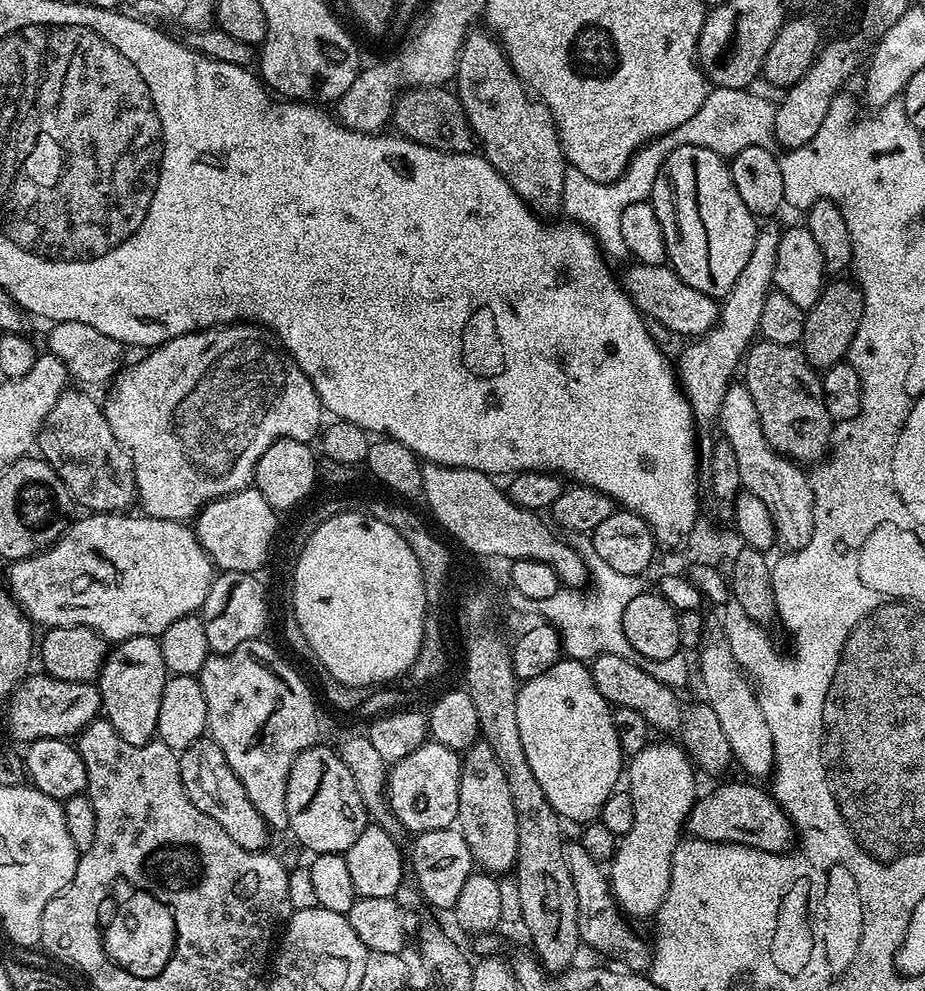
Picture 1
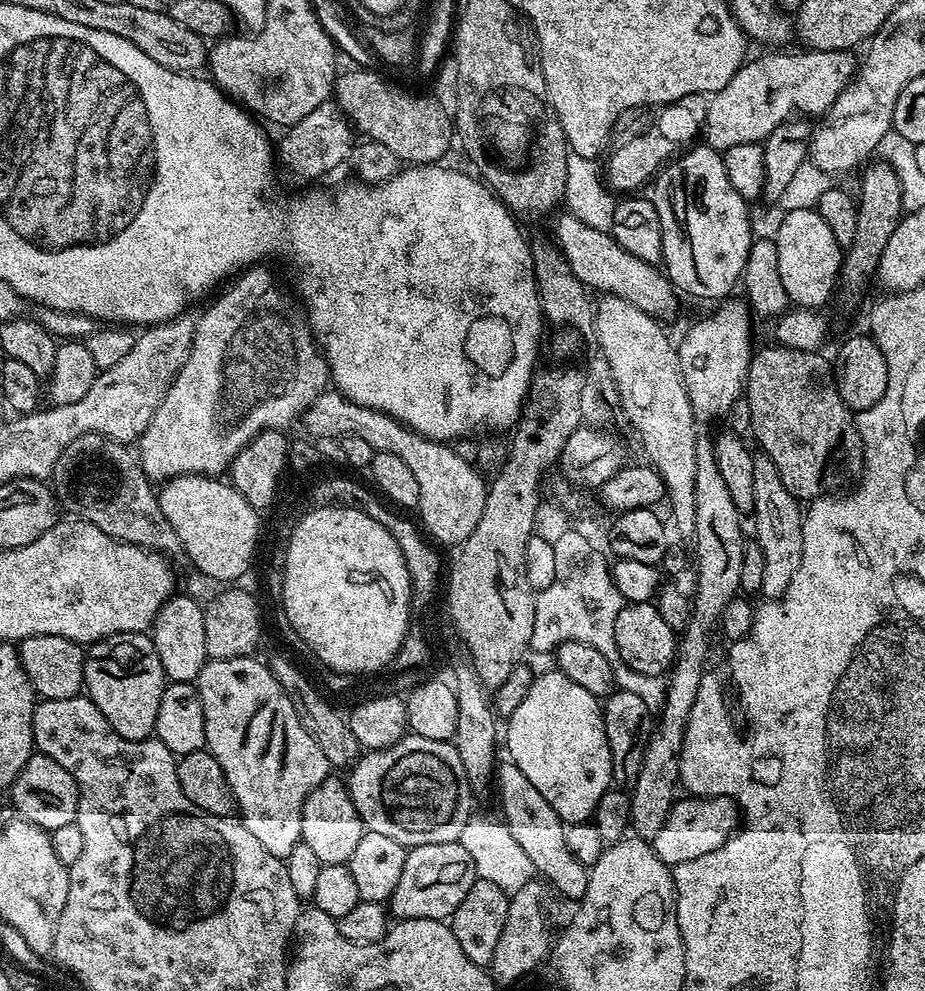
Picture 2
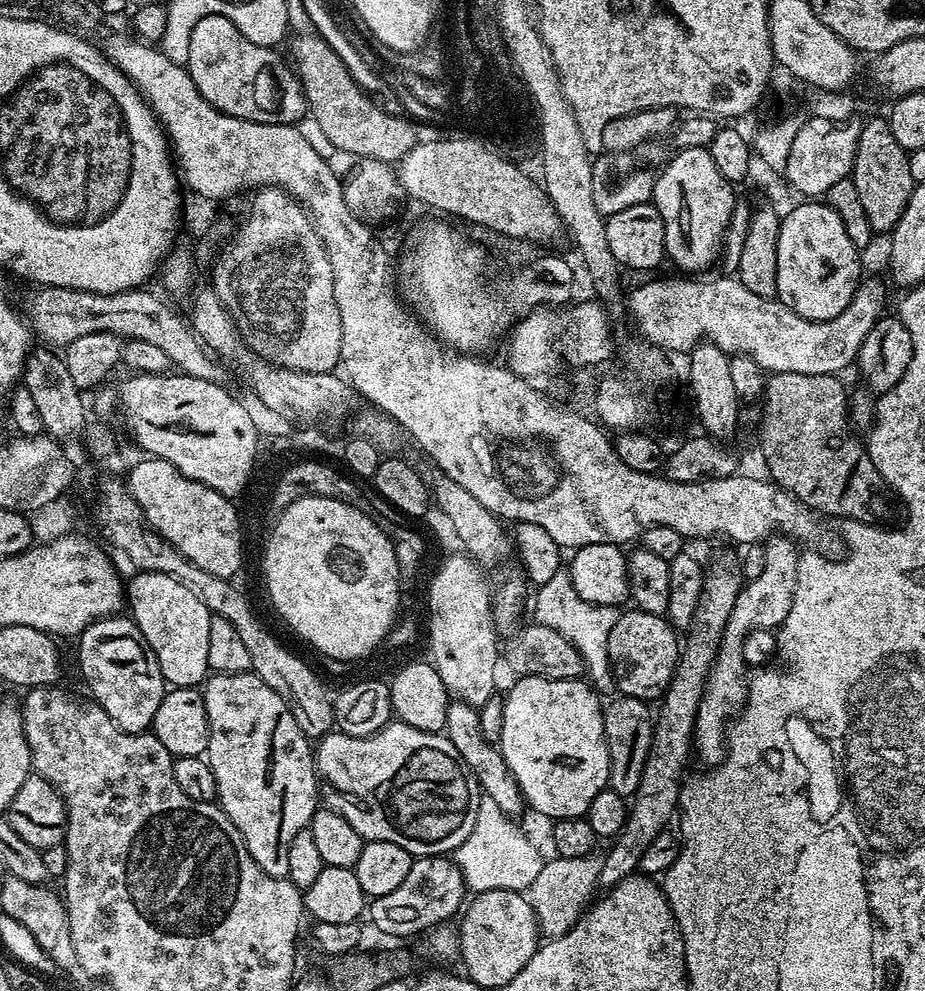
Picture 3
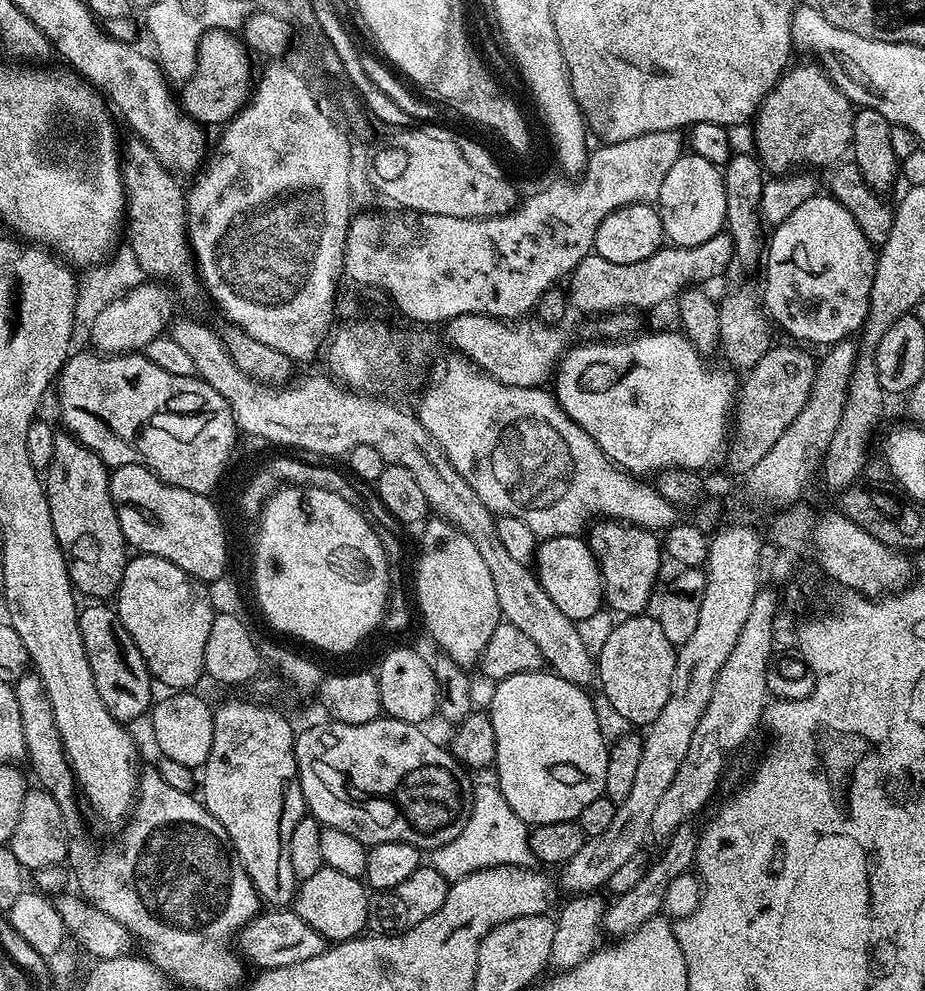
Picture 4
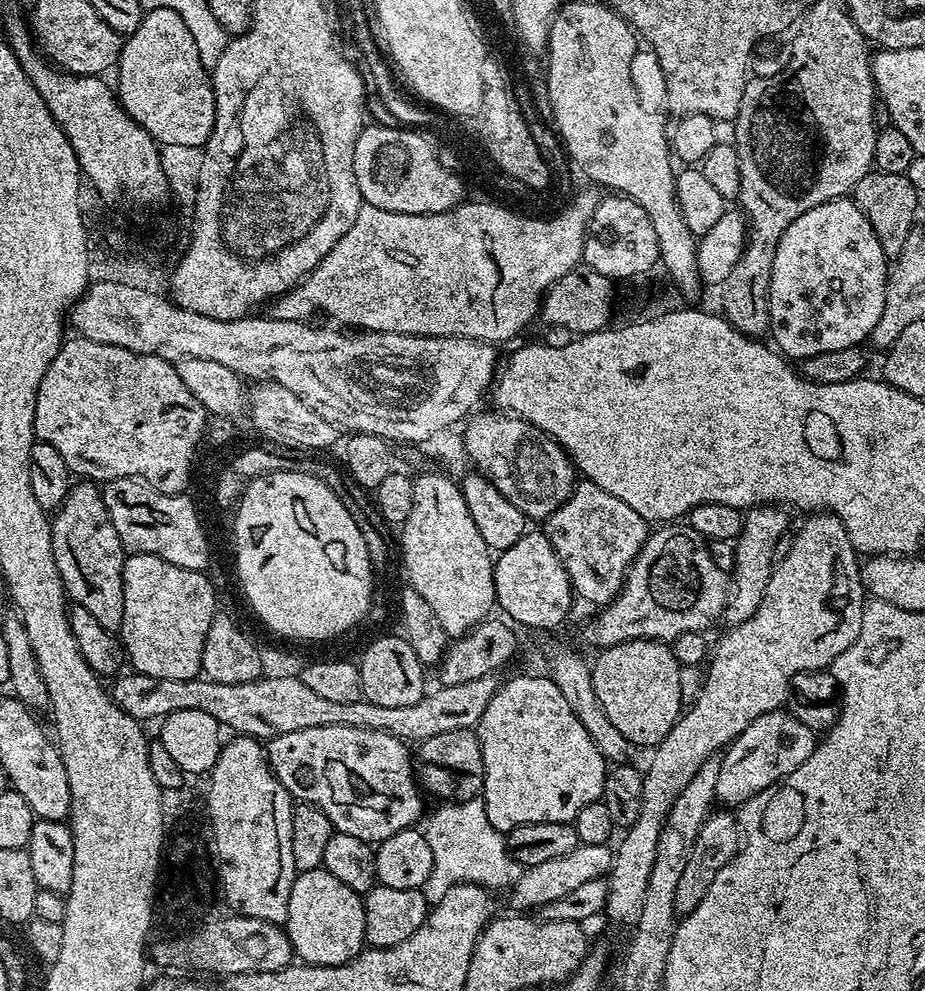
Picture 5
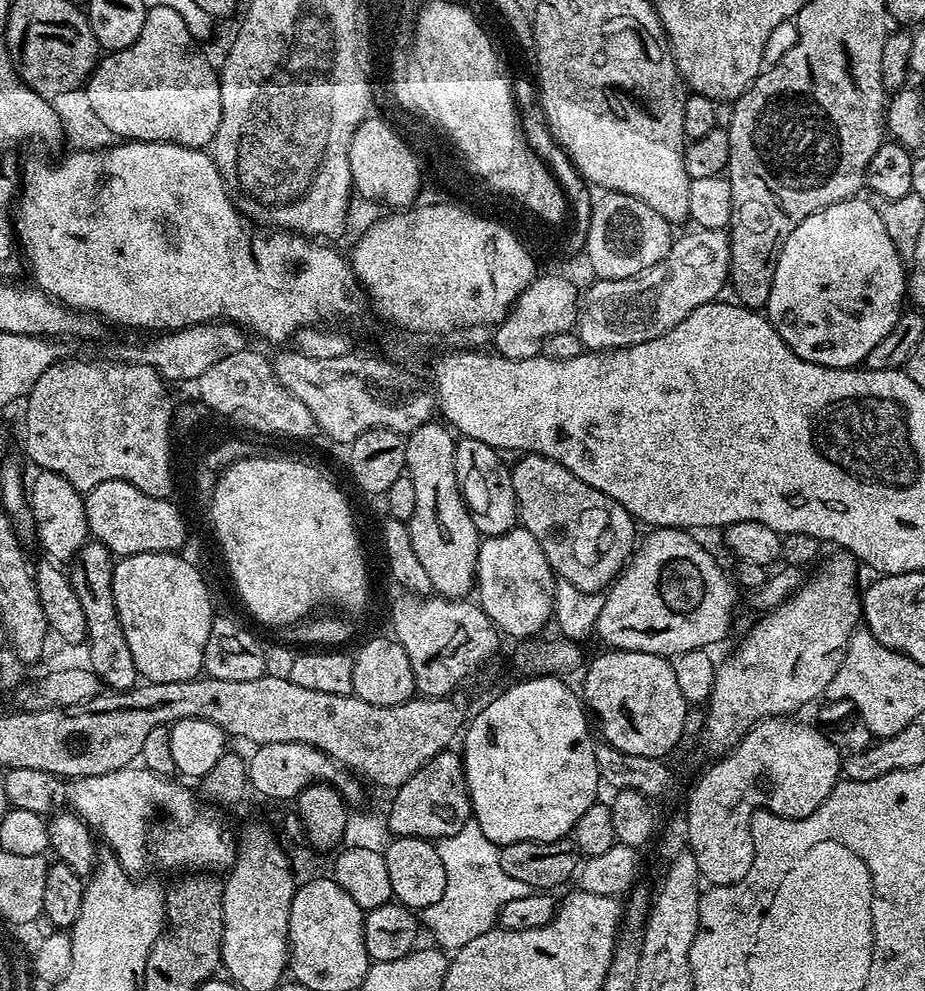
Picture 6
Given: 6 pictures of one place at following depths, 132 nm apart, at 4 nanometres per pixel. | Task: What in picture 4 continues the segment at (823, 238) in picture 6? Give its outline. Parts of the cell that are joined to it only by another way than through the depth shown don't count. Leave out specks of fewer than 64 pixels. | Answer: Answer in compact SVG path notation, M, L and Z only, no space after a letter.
M817 194L802 202L802 206L798 206L790 218L775 225L771 232L772 241L769 239L766 244L768 269L764 272L762 291L762 303L771 323L775 327L777 324L786 335L793 336L796 339L793 341L808 346L831 346L859 333L871 306L871 283L874 282L878 252L866 234L858 230L858 222L854 222L850 210L846 210L846 206L839 204L831 194Z

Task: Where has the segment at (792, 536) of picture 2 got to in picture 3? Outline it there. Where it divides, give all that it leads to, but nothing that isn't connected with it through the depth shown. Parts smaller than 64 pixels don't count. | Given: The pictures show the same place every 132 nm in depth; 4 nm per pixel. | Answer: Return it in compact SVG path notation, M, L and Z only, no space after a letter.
M773 534L763 541L764 565L760 573L752 581L741 587L738 598L734 602L734 610L730 610L730 618L726 622L726 630L722 634L720 649L716 661L708 672L708 681L702 694L702 702L696 715L694 733L694 752L700 755L704 766L715 766L726 755L726 729L730 721L748 703L749 665L743 658L743 642L752 631L761 628L779 629L780 623L790 614L790 606L794 602L794 586L798 582L798 562L801 553L796 552L797 545L783 534Z

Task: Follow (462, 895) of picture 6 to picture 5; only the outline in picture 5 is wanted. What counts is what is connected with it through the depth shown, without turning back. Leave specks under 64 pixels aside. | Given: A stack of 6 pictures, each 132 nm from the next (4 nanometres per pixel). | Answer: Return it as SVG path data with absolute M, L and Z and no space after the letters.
M483 799L444 802L439 806L441 808L432 817L430 817L431 815L427 817L427 820L429 819L428 828L423 829L426 842L430 842L430 854L434 854L434 866L430 870L430 878L422 889L428 901L438 901L454 885L469 883L473 878L480 878L476 876L488 876L491 872L501 872L508 879L508 882L515 882L520 879L522 866L514 857L508 855L505 833L499 832L490 822L490 818L486 818Z

